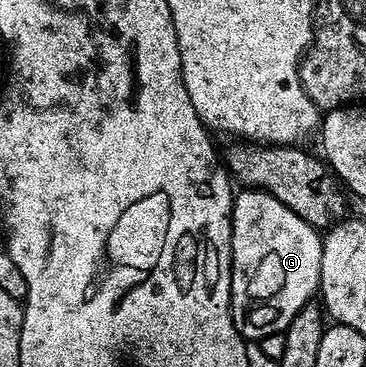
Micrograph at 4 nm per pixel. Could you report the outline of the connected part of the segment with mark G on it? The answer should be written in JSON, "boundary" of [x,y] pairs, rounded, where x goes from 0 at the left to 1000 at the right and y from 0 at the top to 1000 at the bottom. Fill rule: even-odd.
{"boundary":[[[658,512],[634,540],[634,877],[656,916],[708,932],[727,913],[773,907],[803,858],[866,807],[880,738],[883,643],[836,608],[781,553],[760,553],[749,531],[719,515]]]}

